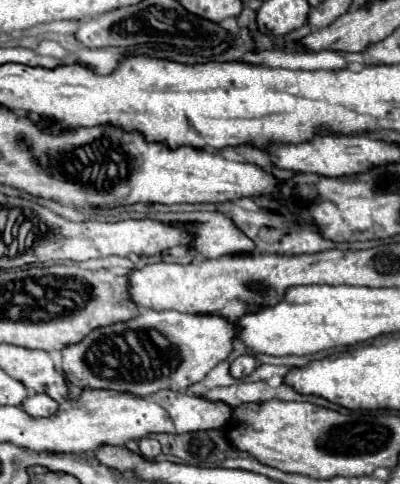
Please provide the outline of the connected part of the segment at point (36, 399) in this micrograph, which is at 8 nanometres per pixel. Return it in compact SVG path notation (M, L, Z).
M32 394L22 402L22 408L30 416L52 416L58 408L58 404L44 394Z

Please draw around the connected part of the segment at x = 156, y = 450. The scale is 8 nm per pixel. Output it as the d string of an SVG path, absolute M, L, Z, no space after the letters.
M142 438L138 442L138 446L140 446L142 456L146 456L146 458L156 458L160 454L160 444L154 438Z

